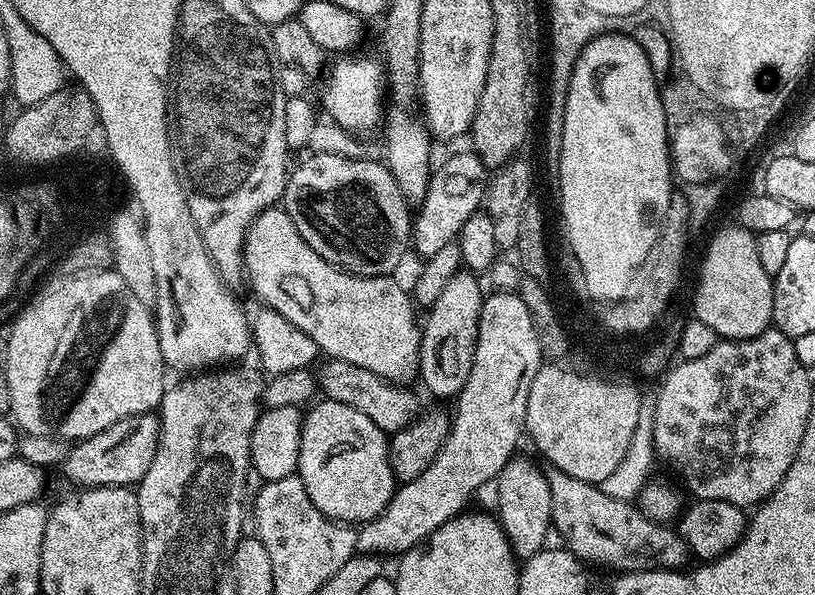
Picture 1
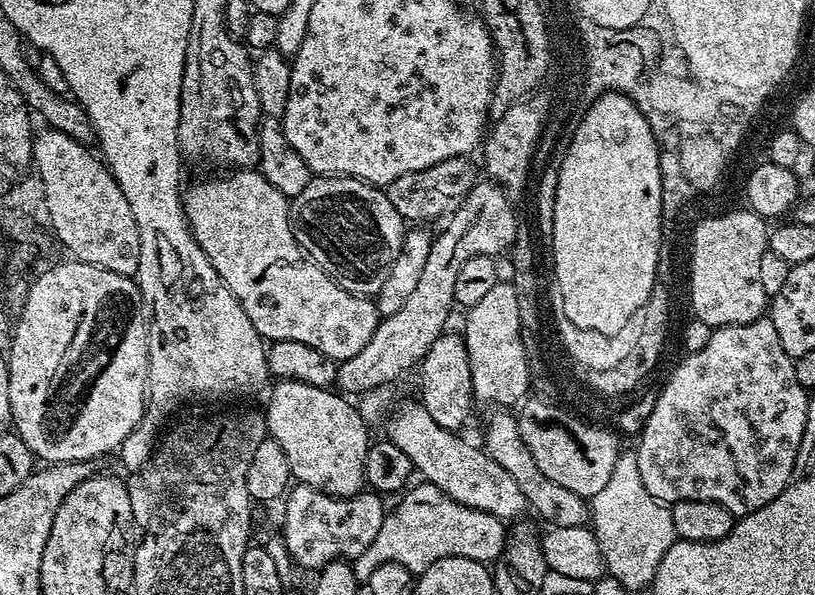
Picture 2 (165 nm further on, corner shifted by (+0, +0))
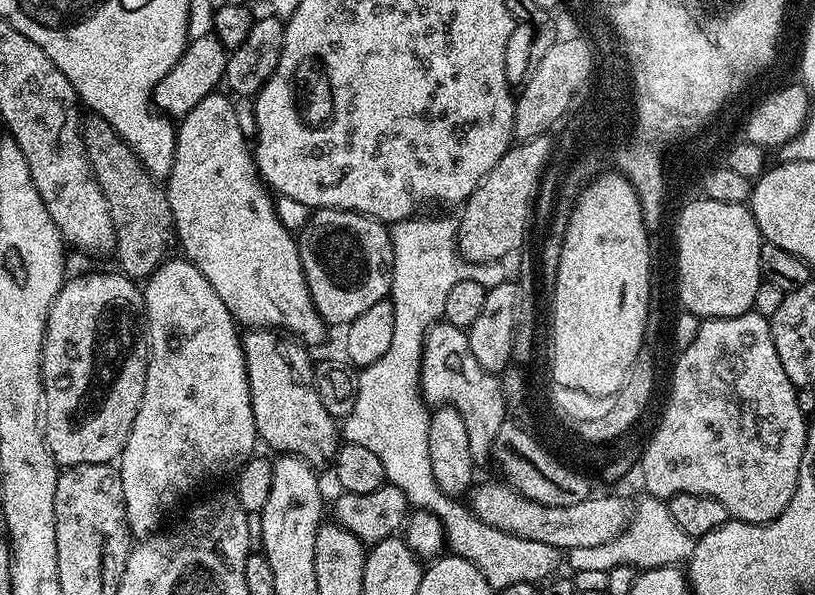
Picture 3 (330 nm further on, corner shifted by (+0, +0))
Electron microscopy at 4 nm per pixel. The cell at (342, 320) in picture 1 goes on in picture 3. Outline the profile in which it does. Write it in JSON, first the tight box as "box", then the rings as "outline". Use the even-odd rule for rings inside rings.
{"box":[166,90,326,346],"outline":[[[217,90],[206,94],[194,110],[183,116],[176,130],[174,166],[166,178],[166,191],[179,247],[184,247],[183,255],[214,286],[226,310],[245,329],[283,330],[305,346],[320,344],[326,325],[308,293],[297,237],[279,220],[273,197],[256,171],[254,152],[236,117],[233,97],[222,93]]]}

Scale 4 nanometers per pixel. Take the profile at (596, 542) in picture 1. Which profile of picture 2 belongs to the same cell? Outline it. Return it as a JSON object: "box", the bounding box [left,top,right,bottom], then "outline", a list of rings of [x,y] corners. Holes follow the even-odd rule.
{"box":[482,410,590,528],"outline":[[[492,410],[488,421],[484,424],[484,441],[482,447],[498,466],[503,466],[518,482],[518,490],[522,490],[525,501],[549,525],[561,528],[562,526],[587,525],[590,520],[590,504],[585,497],[574,494],[574,490],[566,490],[566,486],[558,486],[558,482],[550,482],[542,470],[538,470],[538,462],[534,462],[534,454],[526,450],[526,442],[522,442],[522,434],[518,430],[518,422],[513,413],[508,410]]]}

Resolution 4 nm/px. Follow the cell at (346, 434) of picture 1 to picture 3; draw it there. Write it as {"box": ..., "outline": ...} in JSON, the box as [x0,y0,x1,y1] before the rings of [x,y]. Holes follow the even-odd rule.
{"box":[242,328,342,466],"outline":[[[254,328],[245,331],[242,336],[244,361],[250,382],[250,398],[254,410],[256,434],[273,448],[273,453],[301,456],[306,463],[313,466],[331,465],[336,458],[336,450],[342,443],[337,421],[322,406],[314,384],[314,360],[308,357],[309,349],[292,338],[280,340],[281,333],[267,328]]]}

